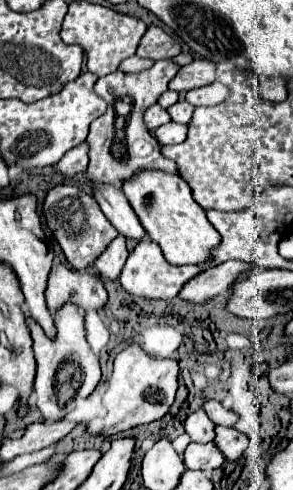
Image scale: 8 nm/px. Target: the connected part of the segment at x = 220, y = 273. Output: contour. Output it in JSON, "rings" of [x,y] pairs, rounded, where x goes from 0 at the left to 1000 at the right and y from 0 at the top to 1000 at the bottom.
{"rings":[[[768,533],[761,541],[713,549],[652,573],[631,578],[611,606],[652,618],[700,618],[734,602],[768,602],[775,590],[843,553],[863,553],[870,541],[836,541],[836,533]]]}

